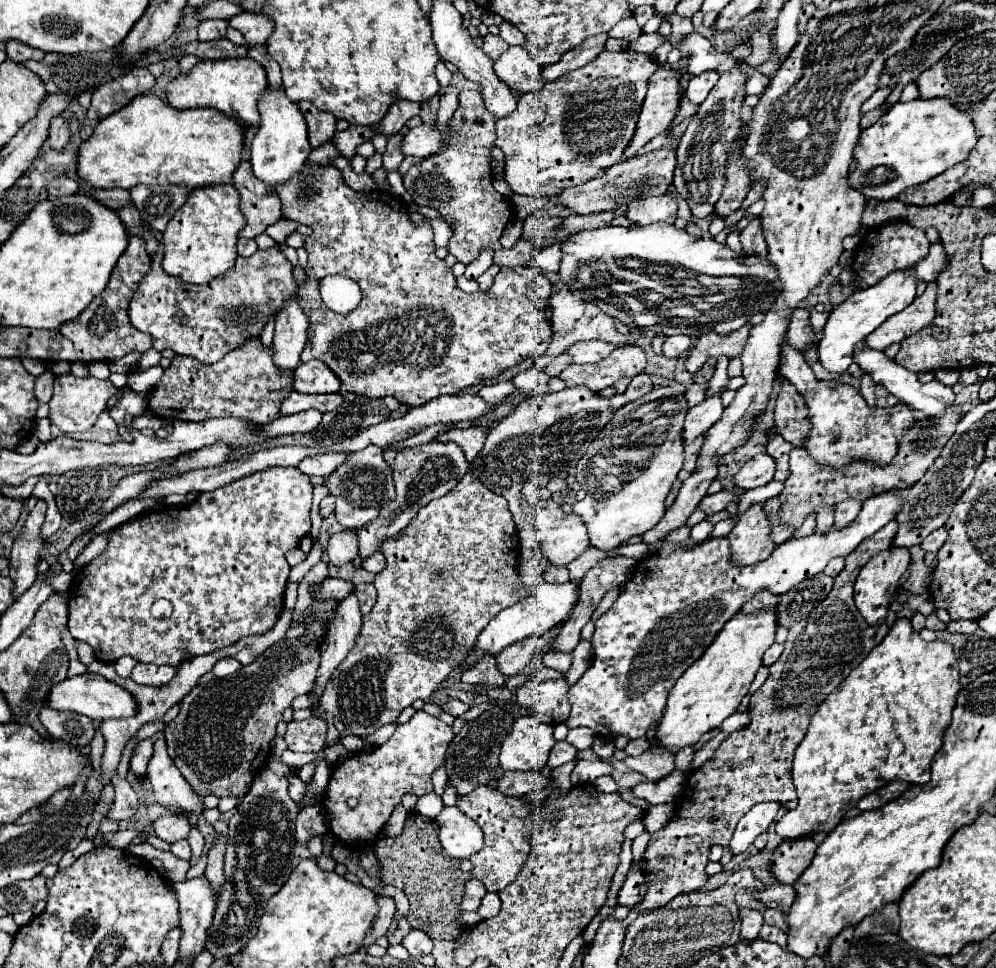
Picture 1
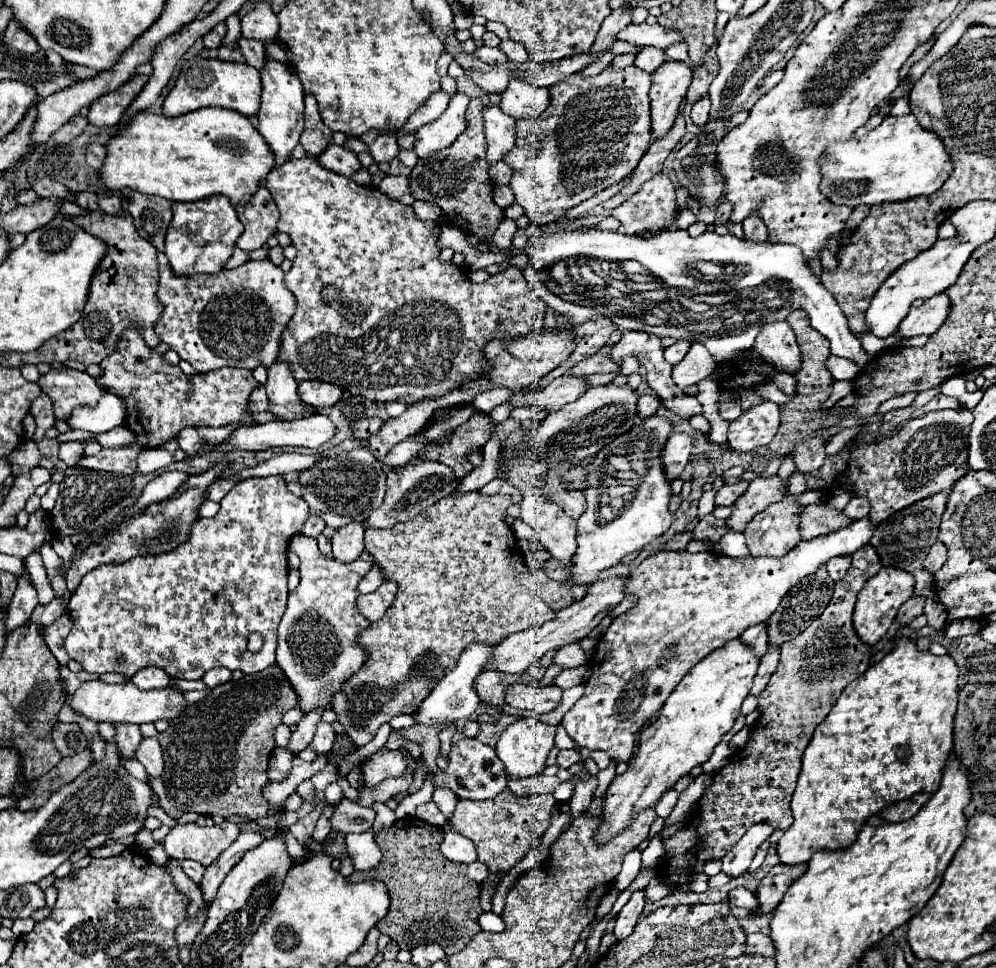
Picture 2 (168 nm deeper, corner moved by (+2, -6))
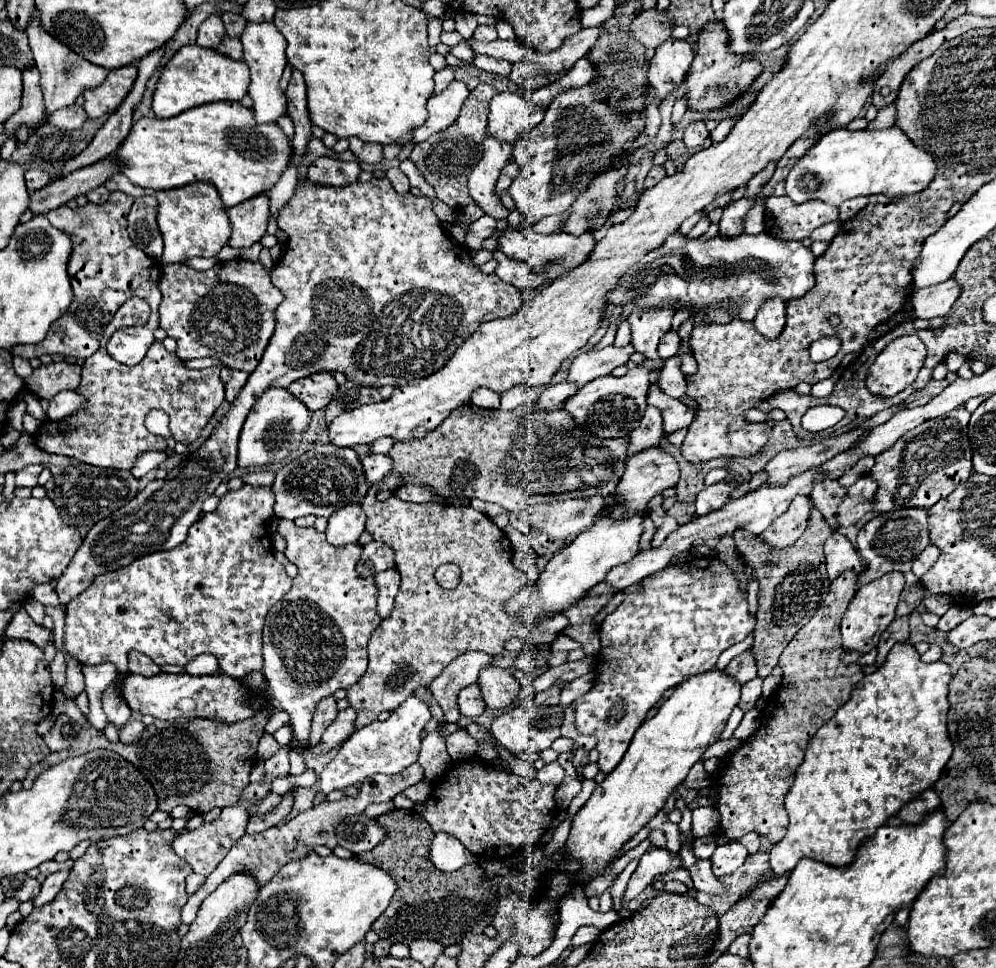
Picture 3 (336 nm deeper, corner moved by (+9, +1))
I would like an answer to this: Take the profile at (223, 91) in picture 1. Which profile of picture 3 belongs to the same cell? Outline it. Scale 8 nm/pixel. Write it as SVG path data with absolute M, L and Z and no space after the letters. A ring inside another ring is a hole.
M185 45L173 55L163 75L159 77L157 89L153 93L153 111L157 117L169 119L203 103L225 101L225 99L241 101L247 95L247 87L249 87L249 71L243 61L227 59L215 49Z

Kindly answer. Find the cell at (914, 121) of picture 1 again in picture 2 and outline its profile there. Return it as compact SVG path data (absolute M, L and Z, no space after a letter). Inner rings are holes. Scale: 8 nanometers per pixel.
M908 114L898 118L886 116L884 122L864 138L830 144L820 156L820 172L822 194L838 206L846 204L856 208L860 204L872 206L930 196L948 180L952 164L942 140L934 132L922 130L916 118Z

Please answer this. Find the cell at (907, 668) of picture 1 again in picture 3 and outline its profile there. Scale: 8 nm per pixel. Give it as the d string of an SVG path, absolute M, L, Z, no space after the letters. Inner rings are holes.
M895 643L893 649L889 651L885 663L875 671L875 673L869 673L865 675L865 679L861 683L855 685L855 691L851 691L851 699L847 703L843 703L843 707L839 707L839 711L835 711L833 719L827 721L823 727L819 727L819 731L813 735L811 743L807 745L807 751L805 751L805 759L803 763L799 765L797 773L795 773L795 781L793 781L793 787L791 791L785 795L785 809L789 813L789 829L787 829L787 835L773 845L773 849L769 851L769 863L771 863L771 869L775 875L783 875L785 871L791 871L797 861L801 857L809 857L809 859L819 859L823 863L829 863L829 865L847 865L853 861L855 857L855 851L857 851L857 845L873 835L877 831L877 827L881 827L891 815L895 815L907 801L911 801L917 793L925 791L927 787L931 787L945 763L949 761L951 757L951 741L949 741L949 735L947 735L947 709L949 709L949 701L947 701L947 687L949 687L949 681L951 681L951 669L945 661L935 661L935 663L923 663L921 661L921 655L917 653L917 649L909 643Z

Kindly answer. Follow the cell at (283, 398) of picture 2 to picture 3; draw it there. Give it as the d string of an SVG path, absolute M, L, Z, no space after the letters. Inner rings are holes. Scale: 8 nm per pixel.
M281 387L267 389L251 407L247 421L241 429L237 463L241 467L257 467L257 465L267 465L267 463L277 463L289 457L289 453L297 449L301 441L301 433L309 425L309 419L311 419L311 411L287 389L281 389Z

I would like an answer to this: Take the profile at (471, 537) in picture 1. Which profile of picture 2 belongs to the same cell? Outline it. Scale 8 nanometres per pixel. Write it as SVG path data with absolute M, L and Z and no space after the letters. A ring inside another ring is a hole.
M470 492L470 494L464 494L460 498L442 498L438 500L436 504L428 506L424 512L420 512L416 518L412 518L410 522L398 522L394 524L392 528L384 528L384 530L378 530L378 528L366 528L366 550L372 554L374 558L374 564L382 566L384 574L386 574L386 580L394 580L398 582L398 594L396 594L396 600L394 604L390 606L388 614L378 620L378 622L372 622L372 626L368 630L364 630L364 634L360 636L360 642L364 644L364 648L368 650L370 658L366 662L366 668L362 668L358 674L354 674L350 678L350 682L346 682L342 686L342 690L338 692L338 696L334 696L334 702L332 702L332 710L336 710L338 714L338 722L346 728L346 734L354 740L356 746L364 746L368 744L374 736L376 736L376 730L384 724L384 722L390 722L390 718L394 716L400 716L400 714L412 714L416 708L418 708L418 702L422 702L422 698L426 698L426 694L430 694L430 690L456 666L458 662L458 656L462 654L462 650L466 646L470 646L472 642L480 642L480 644L498 644L502 642L504 638L508 638L510 634L514 632L522 632L522 630L528 630L528 628L540 628L544 626L546 622L554 620L556 614L542 602L542 598L538 598L538 590L536 590L536 584L534 582L534 576L530 572L530 568L526 566L524 562L524 552L516 550L516 538L514 538L514 532L512 528L508 526L506 522L506 508L510 506L510 496L482 496L478 492Z

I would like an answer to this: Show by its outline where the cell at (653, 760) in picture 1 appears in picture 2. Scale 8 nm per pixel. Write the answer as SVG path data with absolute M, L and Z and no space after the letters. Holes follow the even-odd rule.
M668 790L668 792L660 798L660 802L656 804L656 814L658 814L660 818L668 818L670 812L674 810L676 802L678 802L678 794L676 794L674 790Z

